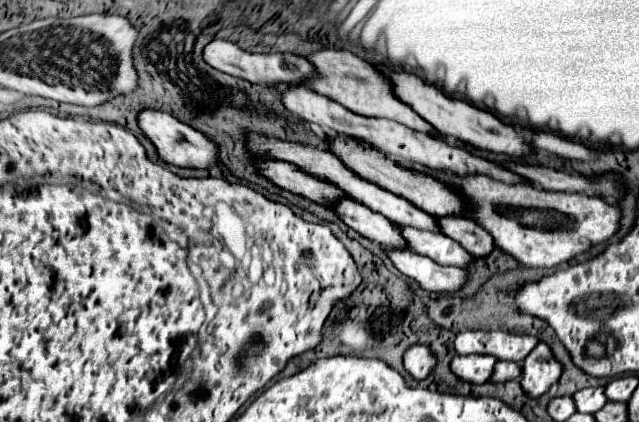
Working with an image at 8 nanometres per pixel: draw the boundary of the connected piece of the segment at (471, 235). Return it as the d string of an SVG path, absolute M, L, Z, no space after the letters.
M447 216L439 220L439 226L445 236L459 242L469 254L475 254L477 258L485 258L497 248L491 234L483 230L475 220L463 216Z

